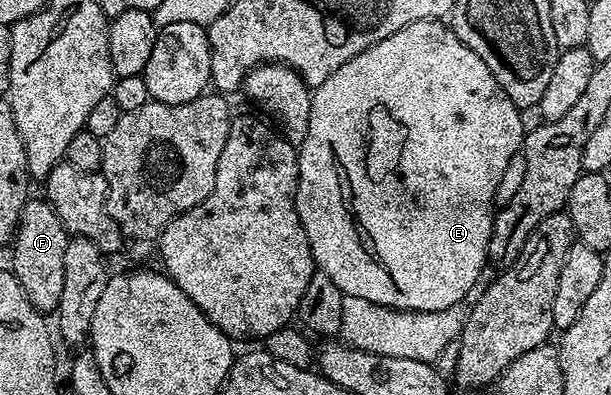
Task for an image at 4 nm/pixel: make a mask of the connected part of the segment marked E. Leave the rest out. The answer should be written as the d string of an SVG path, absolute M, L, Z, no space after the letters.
M439 19L409 23L409 27L401 27L401 31L389 35L389 39L381 39L381 43L373 43L373 47L361 51L361 55L353 55L353 59L349 59L349 63L341 63L341 67L337 67L337 71L333 71L333 75L329 75L329 79L325 79L325 83L314 86L311 94L311 110L309 111L309 132L305 135L305 143L301 143L297 147L299 182L297 183L295 206L297 207L297 215L301 219L301 227L305 227L305 235L309 239L309 247L313 251L316 270L329 275L329 279L333 279L333 283L337 283L337 287L344 295L356 297L357 299L369 299L369 303L377 303L390 309L404 309L405 311L420 313L421 311L443 311L460 304L464 300L462 297L478 283L479 276L483 273L483 264L488 264L489 261L487 245L491 241L491 232L495 226L495 215L497 212L495 192L498 191L499 184L503 181L503 172L510 167L511 160L514 157L516 160L517 154L523 147L525 124L523 125L522 119L519 118L519 113L521 113L520 106L513 104L509 99L509 95L505 95L505 91L499 86L497 79L493 79L489 67L485 67L485 63L481 63L481 59L477 55L473 55L473 51L469 51L469 47L465 47L465 43L461 43L461 39L457 39L454 31Z

